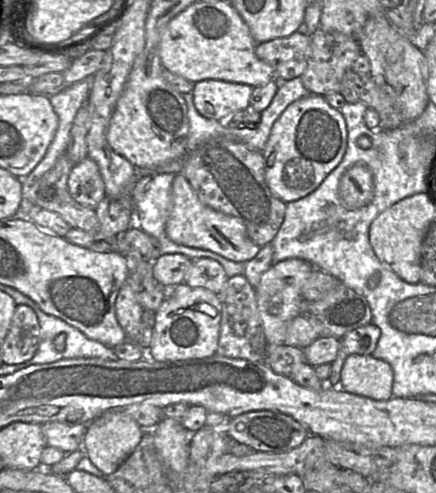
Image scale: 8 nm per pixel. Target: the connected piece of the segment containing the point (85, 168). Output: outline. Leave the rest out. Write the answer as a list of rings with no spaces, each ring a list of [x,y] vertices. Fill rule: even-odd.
[[[86,157],[75,164],[69,174],[68,190],[81,205],[95,209],[106,196],[105,184],[95,161]]]

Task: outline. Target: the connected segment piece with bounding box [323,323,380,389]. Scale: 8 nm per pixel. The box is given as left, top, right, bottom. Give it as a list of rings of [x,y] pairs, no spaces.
[[[373,323],[356,328],[340,339],[340,347],[335,360],[331,363],[331,372],[327,383],[331,388],[341,389],[340,376],[345,359],[352,354],[371,355],[380,337],[380,329]]]

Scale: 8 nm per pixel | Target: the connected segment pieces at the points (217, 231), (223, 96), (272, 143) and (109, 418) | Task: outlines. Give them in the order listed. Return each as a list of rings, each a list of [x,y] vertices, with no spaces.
[[[179,173],[172,183],[172,210],[166,223],[166,235],[178,245],[209,250],[240,263],[253,259],[261,248],[249,238],[240,219],[203,204],[188,180]]]
[[[202,80],[192,90],[194,105],[205,118],[231,120],[231,116],[250,105],[253,87],[222,80]]]
[[[310,94],[291,103],[274,122],[263,149],[265,180],[270,190],[282,201],[289,203],[312,193],[335,169],[347,148],[347,127],[342,113],[331,107],[324,96]]]
[[[113,409],[87,424],[82,449],[104,477],[114,473],[140,443],[144,434],[137,422],[124,411]]]

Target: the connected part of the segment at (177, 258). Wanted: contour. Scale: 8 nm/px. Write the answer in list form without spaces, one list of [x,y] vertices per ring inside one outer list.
[[[179,253],[159,255],[152,263],[153,276],[163,287],[176,286],[184,283],[192,262],[192,259]]]

